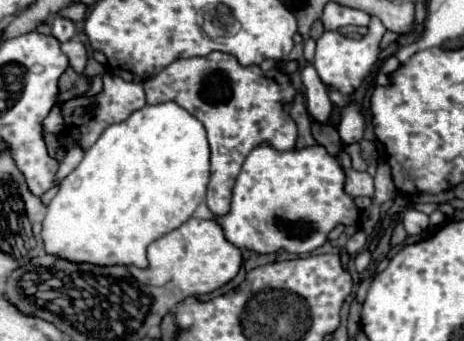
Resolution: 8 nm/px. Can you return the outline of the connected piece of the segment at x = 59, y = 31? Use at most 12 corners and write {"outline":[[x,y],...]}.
{"outline":[[56,17],[52,35],[60,43],[76,35],[74,23]]}

